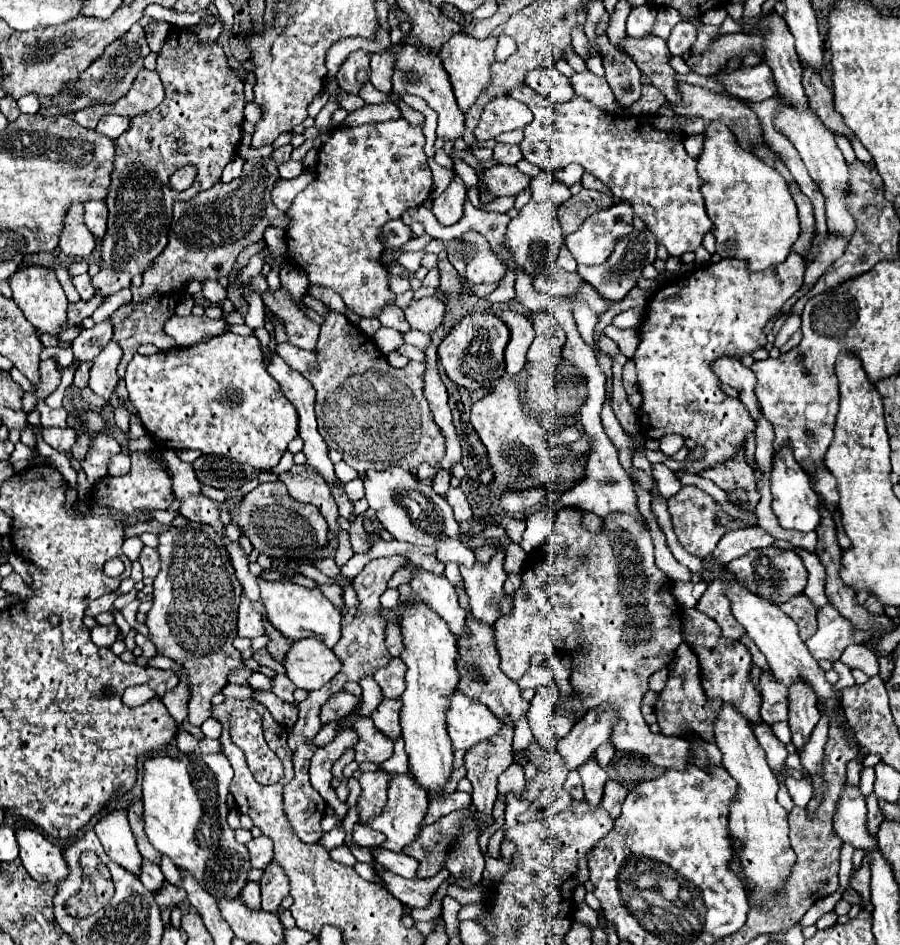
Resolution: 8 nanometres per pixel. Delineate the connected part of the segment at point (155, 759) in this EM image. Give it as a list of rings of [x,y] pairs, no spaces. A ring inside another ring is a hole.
[[[197,750],[197,752],[191,752],[191,754],[177,754],[177,756],[157,754],[157,756],[151,756],[151,758],[147,758],[147,760],[143,762],[143,780],[141,780],[141,784],[143,784],[143,796],[141,796],[141,800],[143,800],[143,812],[145,812],[145,834],[149,836],[149,842],[151,842],[161,854],[169,856],[175,866],[185,868],[189,874],[193,874],[193,876],[203,884],[203,888],[205,888],[207,892],[211,892],[217,900],[223,898],[223,896],[227,896],[227,898],[237,898],[237,896],[241,894],[245,882],[247,882],[247,872],[251,870],[245,844],[239,844],[239,842],[235,840],[235,832],[233,832],[233,830],[229,828],[229,824],[227,824],[227,804],[225,804],[225,798],[227,798],[227,794],[229,794],[229,782],[231,782],[231,778],[233,778],[233,768],[231,768],[229,760],[227,760],[223,754],[203,754],[203,752]]]

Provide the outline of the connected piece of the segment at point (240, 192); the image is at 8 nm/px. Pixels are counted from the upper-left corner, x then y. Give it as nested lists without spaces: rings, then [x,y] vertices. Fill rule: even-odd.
[[[285,144],[265,160],[247,160],[243,174],[227,184],[215,182],[209,190],[195,194],[187,202],[175,202],[169,232],[169,244],[159,254],[159,260],[143,274],[139,288],[131,288],[133,300],[111,316],[113,338],[123,348],[119,378],[125,378],[125,368],[137,354],[141,344],[155,344],[159,350],[173,350],[177,344],[163,332],[163,324],[175,314],[181,290],[189,280],[207,280],[229,276],[243,248],[263,238],[265,228],[277,226],[287,230],[289,216],[281,214],[271,202],[271,190],[279,178],[277,164],[289,160],[291,146]]]

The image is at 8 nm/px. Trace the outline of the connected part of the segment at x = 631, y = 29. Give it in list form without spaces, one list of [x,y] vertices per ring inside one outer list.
[[[643,4],[631,10],[629,18],[627,18],[627,34],[637,38],[637,36],[647,36],[651,34],[651,26],[655,22],[655,14],[657,8],[651,4]]]

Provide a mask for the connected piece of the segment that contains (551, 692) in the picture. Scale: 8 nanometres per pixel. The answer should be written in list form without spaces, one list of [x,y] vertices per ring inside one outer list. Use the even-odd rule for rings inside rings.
[[[555,684],[537,688],[537,694],[531,702],[531,708],[527,712],[529,716],[529,726],[533,730],[535,740],[545,748],[545,752],[555,752],[557,740],[561,740],[573,726],[575,722],[563,716],[557,708],[557,688]]]

